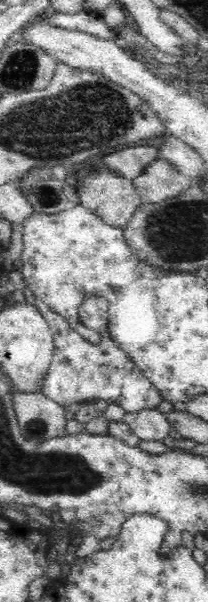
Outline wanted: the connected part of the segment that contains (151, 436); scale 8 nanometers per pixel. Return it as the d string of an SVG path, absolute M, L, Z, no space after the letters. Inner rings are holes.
M145 408L138 412L126 412L123 416L141 441L163 442L171 429L166 415L157 408Z

